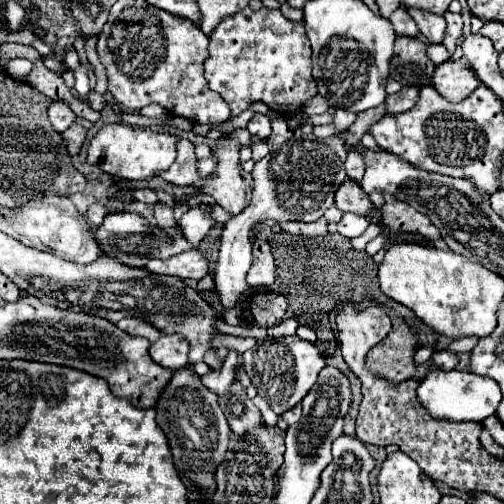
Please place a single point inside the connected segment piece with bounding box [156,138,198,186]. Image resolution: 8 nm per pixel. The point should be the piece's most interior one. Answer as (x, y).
(183, 172)

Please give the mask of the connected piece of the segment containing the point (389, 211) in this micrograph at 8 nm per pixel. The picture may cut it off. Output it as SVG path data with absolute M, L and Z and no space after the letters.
M384 194L384 206L382 212L382 224L394 232L406 232L406 234L420 234L426 240L440 240L438 228L428 220L428 216L416 212L410 204Z

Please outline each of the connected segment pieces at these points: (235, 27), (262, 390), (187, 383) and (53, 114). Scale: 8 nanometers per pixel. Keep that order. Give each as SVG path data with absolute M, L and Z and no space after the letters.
M244 8L240 14L220 22L210 34L210 56L204 62L204 76L210 90L218 92L230 106L230 116L238 116L250 104L262 102L270 110L290 114L316 96L312 80L310 44L302 22L292 22L280 10L262 8L252 12Z
M286 336L286 338L270 338L258 340L254 348L242 354L242 366L246 374L252 380L252 386L258 390L258 396L264 398L276 414L282 414L308 394L312 384L318 378L318 372L326 366L324 356L318 352L318 348L298 336Z
M188 368L174 372L174 378L164 388L158 406L156 406L156 424L162 428L170 442L170 450L174 456L174 464L188 480L192 480L204 496L214 496L214 476L216 464L224 460L224 452L228 450L228 422L224 412L216 402L216 394L202 386L200 378Z
M54 100L48 108L48 116L50 116L52 126L58 132L64 132L76 120L76 114L70 110L70 106L64 100Z

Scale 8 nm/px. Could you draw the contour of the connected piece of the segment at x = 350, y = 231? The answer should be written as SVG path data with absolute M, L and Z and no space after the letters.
M344 214L342 220L338 222L338 232L346 238L356 238L368 228L368 218L356 216L356 214Z

